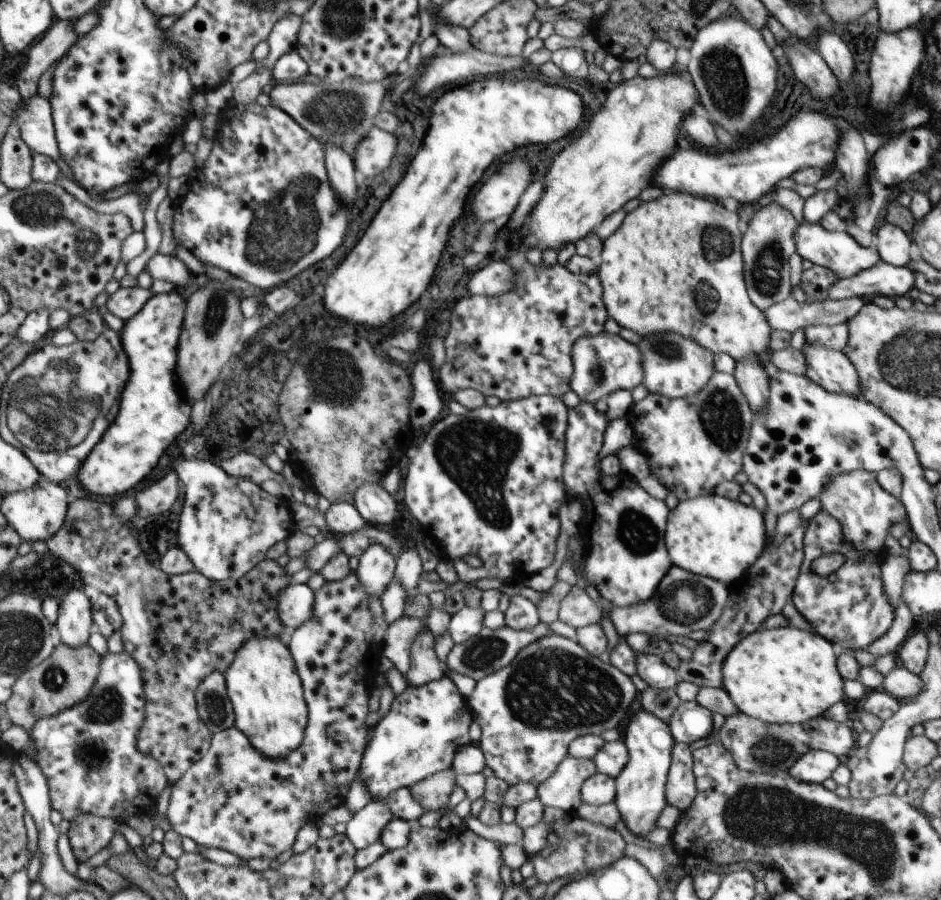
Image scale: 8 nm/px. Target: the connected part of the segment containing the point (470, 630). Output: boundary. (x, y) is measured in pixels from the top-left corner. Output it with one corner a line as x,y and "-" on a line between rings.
464,606
451,616
448,631
455,644
466,642
476,636
484,627
485,610
482,607
470,608

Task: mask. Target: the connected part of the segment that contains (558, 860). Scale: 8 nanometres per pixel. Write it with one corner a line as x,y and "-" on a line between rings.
575,814
568,819
558,819
550,829
547,837
547,848
532,856
534,872
540,882
550,883
557,878
566,878
576,874
584,874
588,870
596,870
614,864
616,860
625,854
627,844
624,838
611,828
603,824
584,820

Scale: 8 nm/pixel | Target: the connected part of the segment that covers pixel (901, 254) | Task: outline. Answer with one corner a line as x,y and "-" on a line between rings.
884,224
874,236
874,245
882,261
895,267
906,267
910,264
912,238
901,228

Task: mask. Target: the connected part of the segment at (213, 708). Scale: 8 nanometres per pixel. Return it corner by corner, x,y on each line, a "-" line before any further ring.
212,672
196,688
196,706
202,722
214,736
235,724
235,714
227,695
225,676

